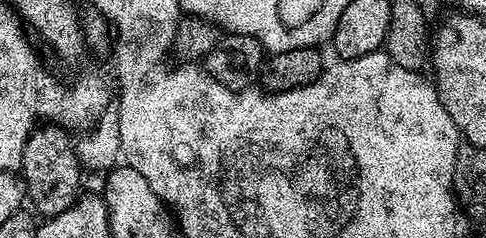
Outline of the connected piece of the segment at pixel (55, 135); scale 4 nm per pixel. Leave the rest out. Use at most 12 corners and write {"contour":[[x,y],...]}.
{"contour":[[45,122],[23,146],[27,200],[45,218],[83,192],[70,133]]}

